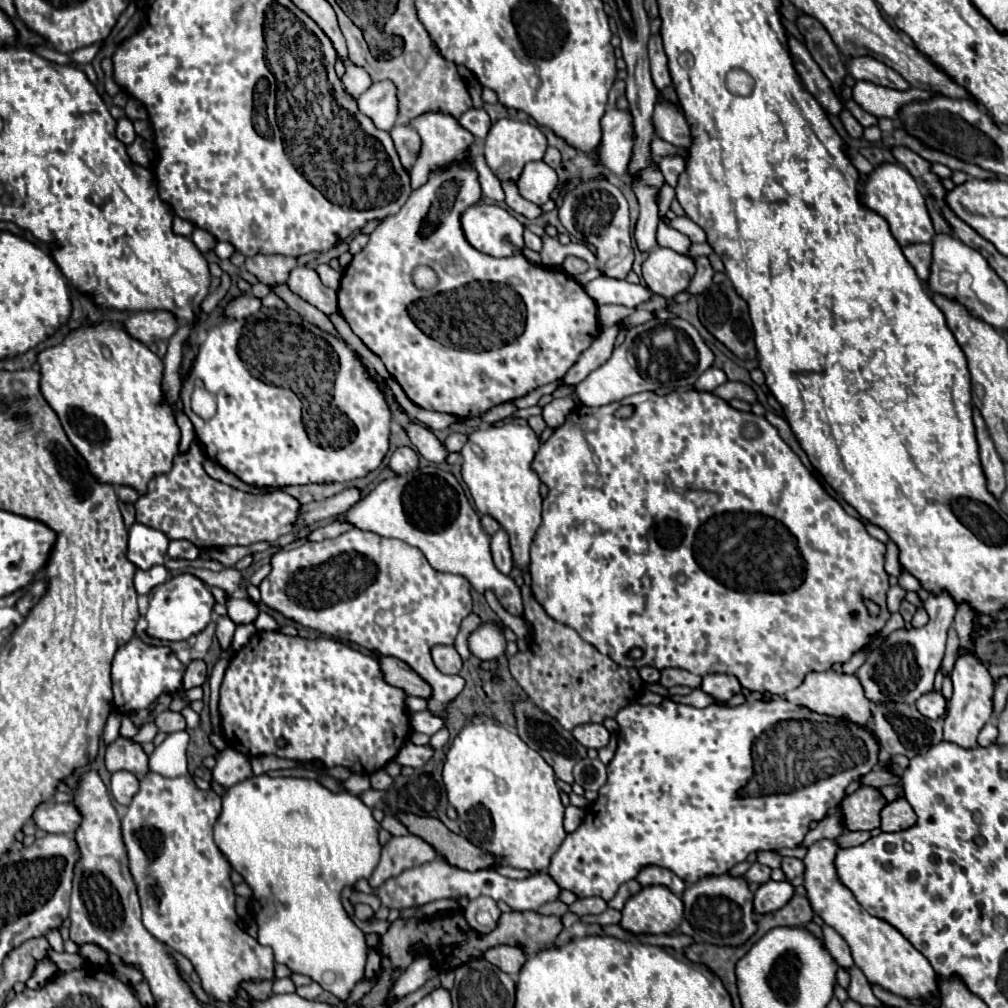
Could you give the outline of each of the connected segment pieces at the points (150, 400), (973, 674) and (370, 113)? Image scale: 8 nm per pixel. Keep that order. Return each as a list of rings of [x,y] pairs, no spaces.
[[[104,320],[100,324],[82,324],[80,328],[72,330],[68,336],[64,336],[64,340],[56,346],[50,346],[46,350],[42,350],[36,358],[38,366],[40,366],[40,390],[46,398],[46,402],[52,406],[52,410],[58,414],[60,422],[62,422],[62,428],[64,432],[68,434],[70,442],[76,446],[76,450],[84,456],[84,460],[88,462],[88,468],[90,472],[100,480],[100,482],[106,482],[106,484],[126,484],[126,486],[132,486],[138,490],[138,494],[144,494],[146,492],[146,484],[150,482],[152,476],[156,474],[164,474],[172,468],[172,458],[178,454],[178,442],[180,442],[180,430],[176,426],[176,420],[174,420],[174,414],[172,412],[162,412],[162,370],[164,370],[164,364],[162,360],[150,352],[150,348],[146,344],[142,344],[140,340],[132,338],[124,328],[122,324],[116,324],[116,322],[110,322],[110,320]]]
[[[958,652],[960,656],[956,658],[954,670],[952,670],[952,682],[954,682],[954,694],[948,702],[948,716],[944,720],[944,740],[954,742],[962,748],[976,748],[976,736],[980,728],[990,722],[992,718],[992,696],[994,696],[994,680],[988,672],[986,666],[980,664],[976,654],[966,654]]]
[[[374,82],[364,94],[360,94],[360,112],[366,114],[380,130],[390,130],[398,118],[398,90],[394,82]]]

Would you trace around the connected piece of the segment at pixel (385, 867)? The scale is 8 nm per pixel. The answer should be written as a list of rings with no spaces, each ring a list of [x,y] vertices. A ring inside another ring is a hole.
[[[402,836],[402,838],[390,838],[382,846],[382,858],[374,870],[374,874],[368,878],[372,888],[382,886],[388,878],[400,876],[404,870],[426,864],[428,860],[434,860],[436,852],[430,844],[426,844],[418,836]]]

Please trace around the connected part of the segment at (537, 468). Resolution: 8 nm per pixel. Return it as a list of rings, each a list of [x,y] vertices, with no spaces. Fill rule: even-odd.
[[[688,390],[670,392],[666,396],[640,392],[600,408],[578,406],[540,446],[532,460],[532,470],[538,474],[542,484],[548,486],[542,524],[530,552],[532,592],[548,616],[574,628],[588,644],[596,646],[596,650],[610,656],[620,666],[652,666],[658,670],[684,668],[698,676],[724,672],[734,674],[748,690],[784,694],[798,686],[808,672],[824,672],[836,662],[848,662],[848,658],[860,652],[890,618],[890,610],[886,606],[886,592],[890,584],[884,570],[884,544],[872,538],[858,518],[850,516],[838,500],[832,500],[832,496],[826,494],[822,484],[810,474],[810,470],[764,416],[734,410],[726,400],[712,392]],[[620,406],[632,406],[634,414],[630,418],[616,418],[614,412]],[[744,422],[756,422],[760,436],[744,440],[740,434]],[[864,600],[874,600],[880,606],[878,618],[868,614]],[[632,648],[640,648],[644,656],[640,660],[632,660],[628,656]]]

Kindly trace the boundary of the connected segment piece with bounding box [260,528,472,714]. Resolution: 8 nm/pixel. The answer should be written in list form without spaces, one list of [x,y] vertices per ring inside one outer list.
[[[352,528],[332,540],[306,542],[294,550],[278,550],[272,556],[270,574],[260,584],[260,592],[266,606],[306,628],[314,628],[338,638],[340,642],[354,642],[366,650],[376,650],[382,656],[404,660],[432,686],[434,694],[428,700],[428,710],[434,714],[446,714],[444,704],[448,704],[464,688],[464,680],[460,676],[446,676],[434,666],[430,650],[436,644],[454,644],[460,622],[472,612],[470,584],[458,574],[432,570],[424,554],[406,542]]]

